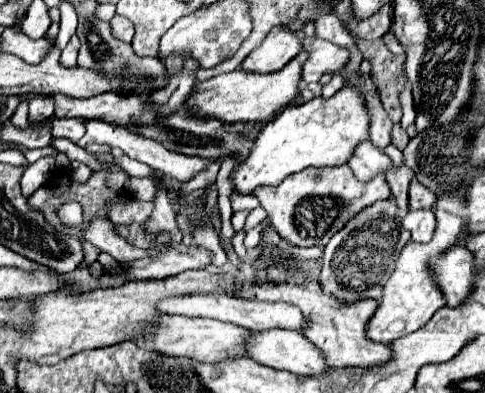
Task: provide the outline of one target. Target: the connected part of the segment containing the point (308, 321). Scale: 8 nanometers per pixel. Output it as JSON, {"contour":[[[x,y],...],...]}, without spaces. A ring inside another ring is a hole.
{"contour":[[[277,250],[271,252],[271,256],[267,258],[271,262],[267,262],[265,268],[261,268],[257,272],[255,284],[243,286],[239,288],[239,292],[235,292],[235,296],[239,298],[261,298],[261,300],[275,300],[275,302],[289,302],[295,304],[297,308],[301,308],[303,316],[305,316],[305,326],[303,326],[303,336],[321,350],[325,362],[329,366],[337,366],[337,368],[345,368],[345,366],[377,366],[389,360],[391,350],[385,344],[375,344],[371,340],[365,338],[365,326],[367,320],[371,318],[371,312],[375,312],[375,300],[355,300],[355,302],[341,302],[331,294],[323,292],[321,280],[317,276],[309,276],[299,272],[299,260],[285,256]],[[267,268],[287,268],[289,276],[283,282],[271,282],[267,278]]]}

